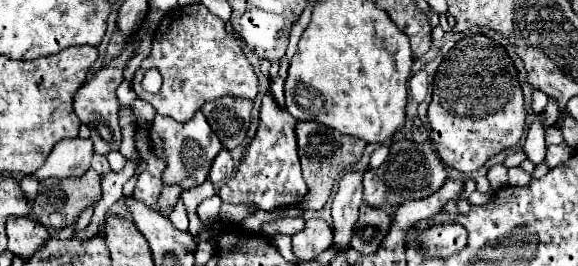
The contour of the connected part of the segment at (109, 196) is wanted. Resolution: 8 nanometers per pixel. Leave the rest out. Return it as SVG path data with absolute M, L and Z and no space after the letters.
M127 160L126 167L120 173L112 173L110 171L106 175L102 175L102 201L94 207L94 215L90 219L90 225L86 229L82 229L82 231L76 231L74 237L88 241L88 239L98 235L98 231L100 231L100 227L104 223L104 215L122 197L124 183L134 175L134 167L132 165L136 165L134 161Z

